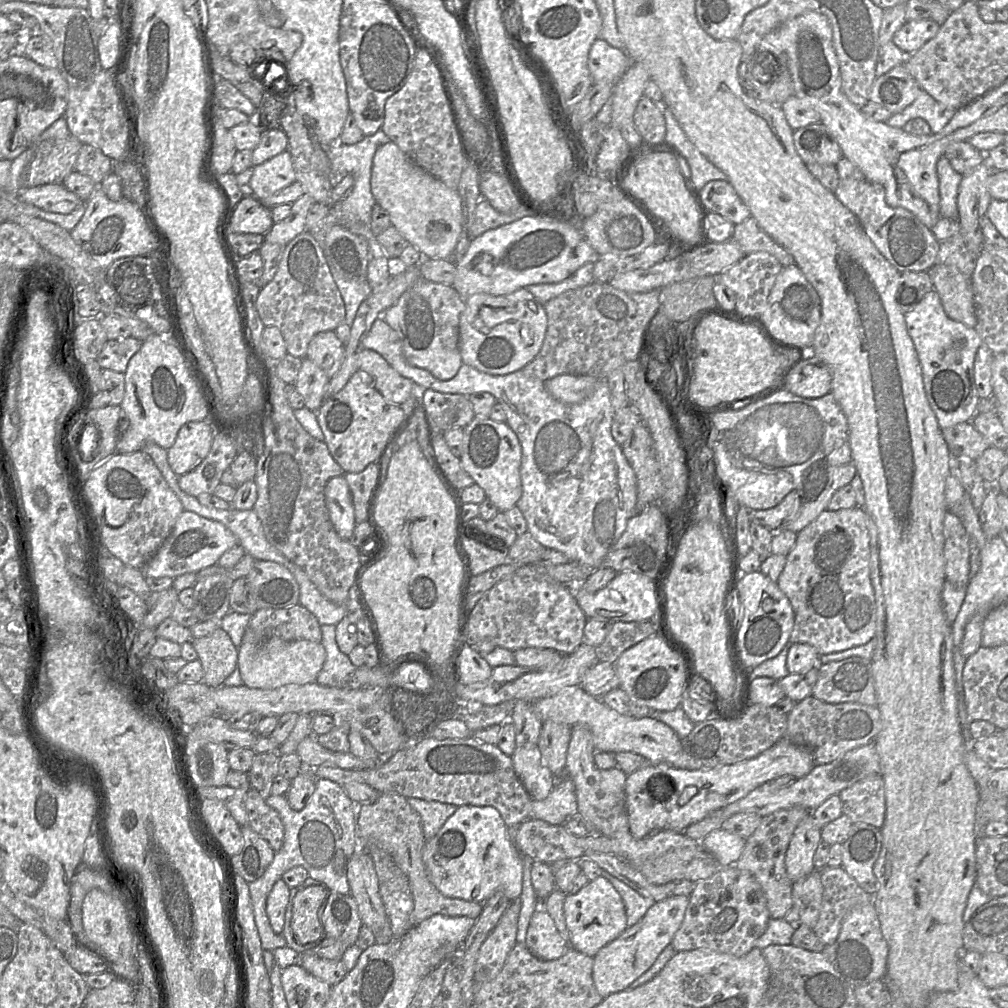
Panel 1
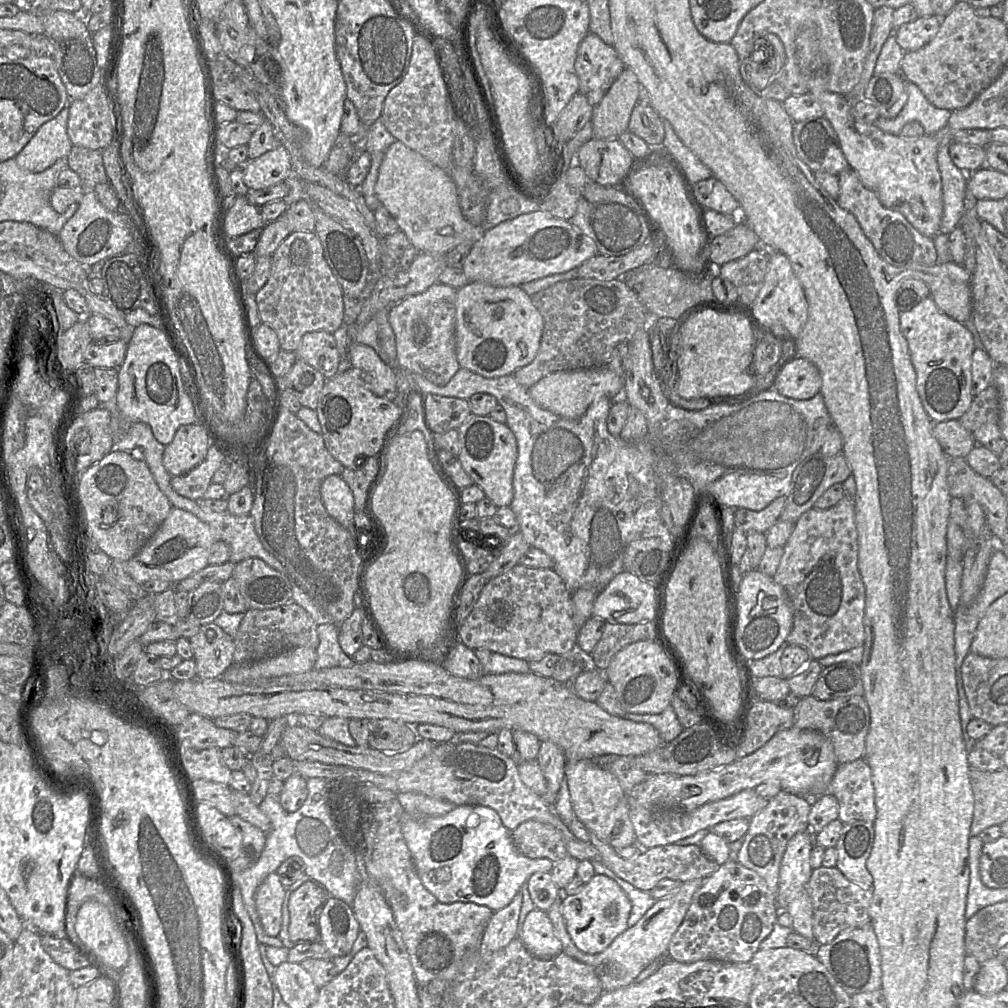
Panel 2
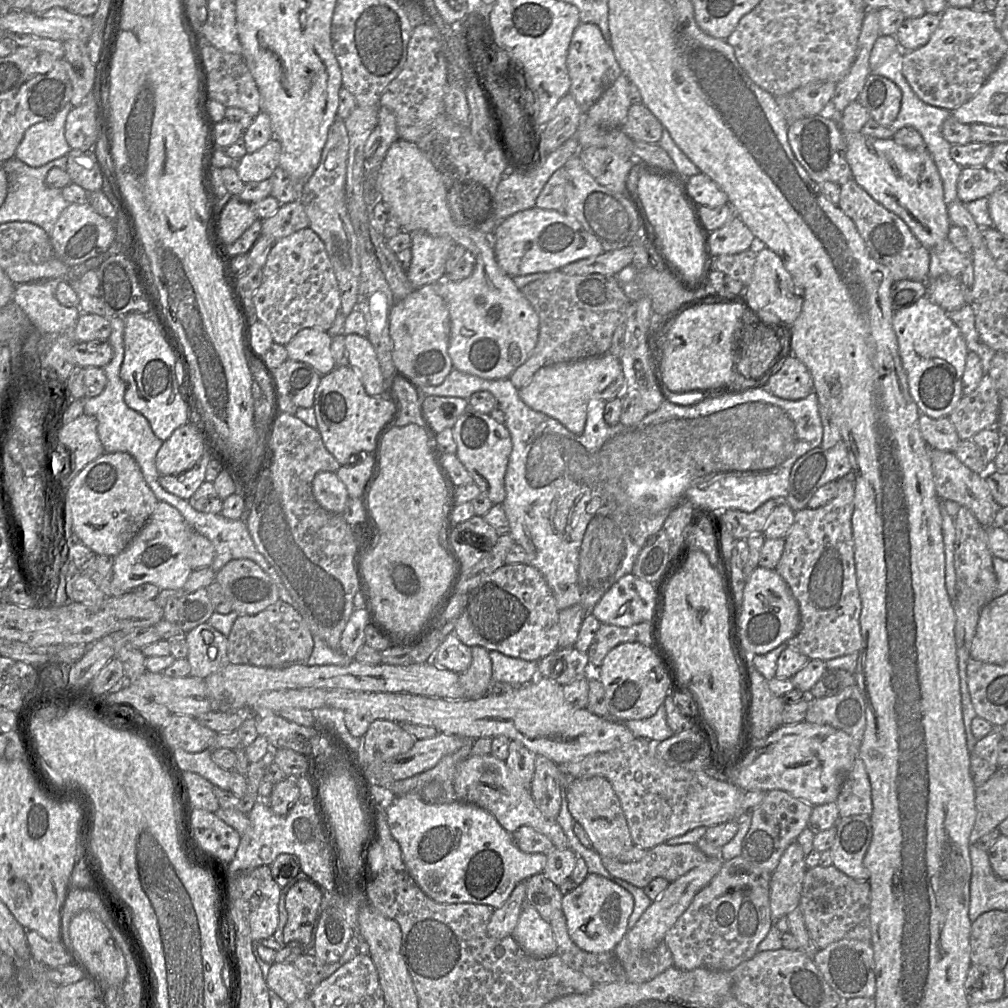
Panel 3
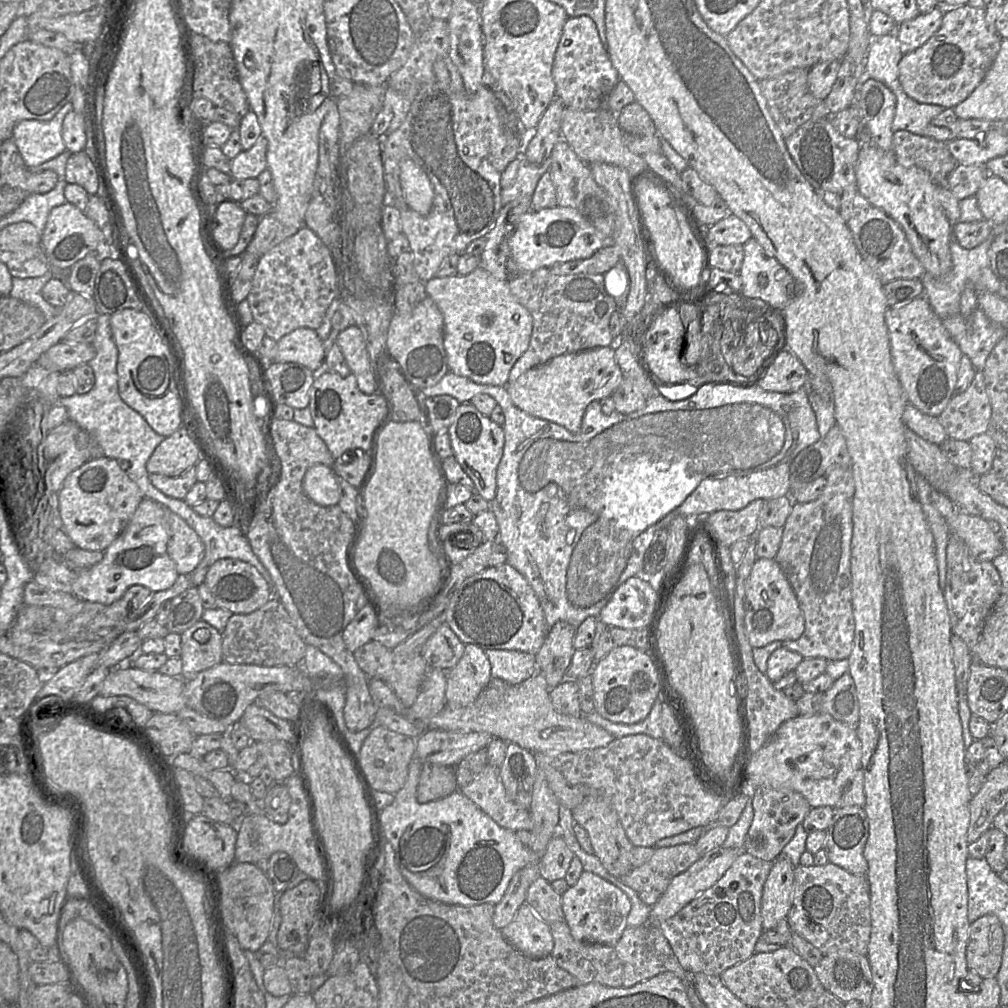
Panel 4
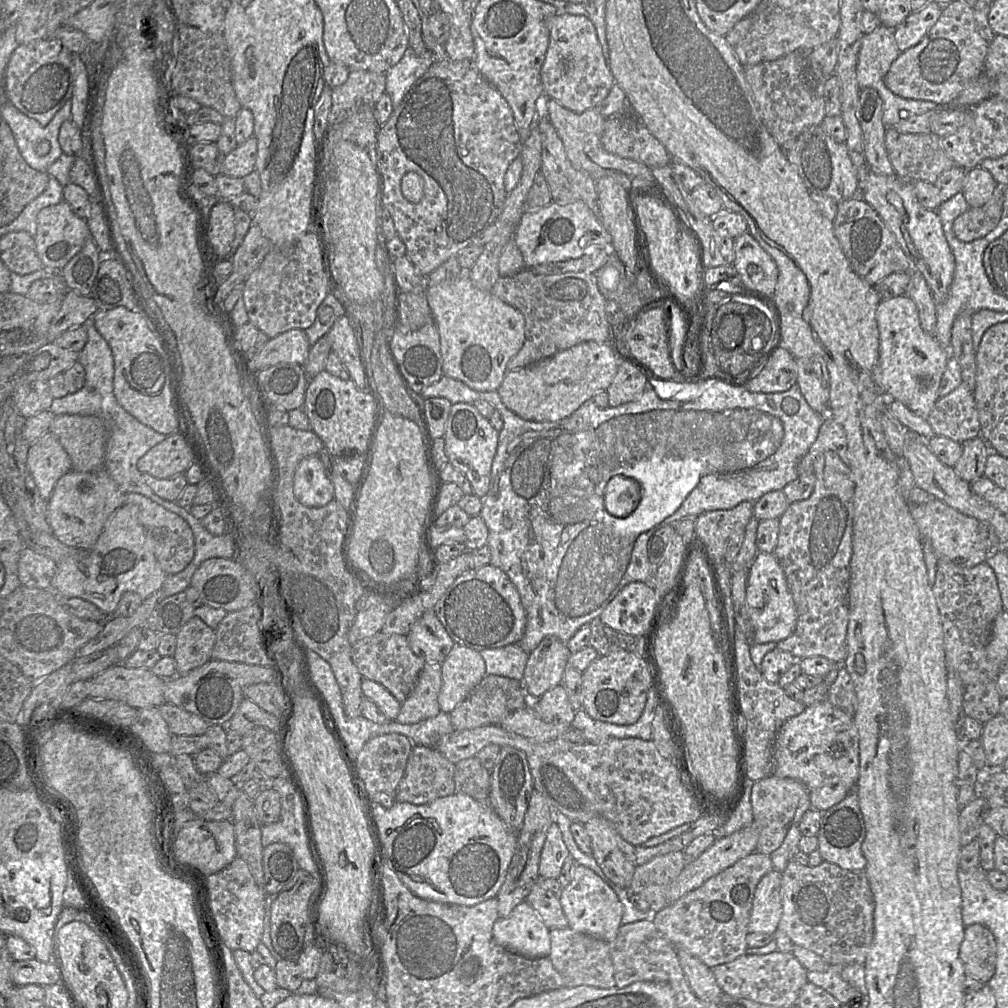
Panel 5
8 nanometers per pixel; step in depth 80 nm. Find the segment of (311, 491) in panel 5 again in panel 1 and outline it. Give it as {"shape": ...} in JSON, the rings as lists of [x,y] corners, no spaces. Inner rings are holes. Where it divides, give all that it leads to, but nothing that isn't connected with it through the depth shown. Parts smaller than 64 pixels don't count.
{"shape":[[[344,476],[331,478],[324,489],[325,503],[330,521],[339,537],[349,540],[356,525],[354,506]]]}

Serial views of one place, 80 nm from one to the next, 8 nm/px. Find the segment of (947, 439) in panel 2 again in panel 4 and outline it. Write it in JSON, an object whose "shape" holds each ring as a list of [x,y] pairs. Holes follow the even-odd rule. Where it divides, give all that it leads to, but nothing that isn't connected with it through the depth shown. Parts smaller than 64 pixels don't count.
{"shape":[[[911,404],[906,405],[902,414],[902,421],[906,428],[932,444],[940,445],[948,439],[938,417],[924,414]]]}

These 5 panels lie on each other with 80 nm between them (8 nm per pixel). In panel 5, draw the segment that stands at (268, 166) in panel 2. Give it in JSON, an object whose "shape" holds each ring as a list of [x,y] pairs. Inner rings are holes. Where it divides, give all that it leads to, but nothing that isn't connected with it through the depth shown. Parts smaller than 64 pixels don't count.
{"shape":[[[254,136],[225,155],[221,173],[231,178],[243,178],[255,170],[257,140]]]}

